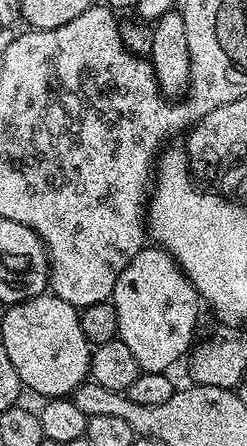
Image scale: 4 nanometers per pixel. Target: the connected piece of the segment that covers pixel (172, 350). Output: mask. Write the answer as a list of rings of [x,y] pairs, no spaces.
[[[146,245],[120,273],[120,281],[116,281],[116,289],[112,296],[112,302],[116,309],[116,321],[118,322],[118,338],[128,345],[132,357],[136,357],[139,368],[143,372],[161,371],[169,372],[170,366],[191,350],[195,342],[194,330],[198,327],[198,307],[200,300],[198,291],[190,283],[190,279],[183,274],[181,267],[163,247]]]

